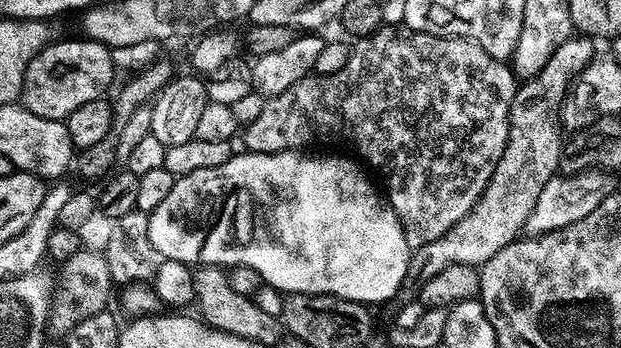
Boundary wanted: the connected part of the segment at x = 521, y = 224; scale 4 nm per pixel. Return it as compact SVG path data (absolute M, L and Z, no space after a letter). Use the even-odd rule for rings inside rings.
M590 38L566 40L552 54L552 58L548 58L548 62L544 62L544 70L540 70L540 74L536 74L531 80L525 81L515 91L514 101L510 107L508 142L500 162L496 162L496 170L492 174L492 178L479 194L478 200L471 206L470 212L464 214L443 236L436 238L436 242L428 242L428 246L417 249L411 255L410 265L406 271L407 281L413 282L415 280L415 285L420 286L424 282L428 282L428 278L440 274L440 270L444 270L444 266L452 266L453 264L484 265L500 250L504 250L504 246L508 246L513 240L519 239L520 233L525 229L528 218L536 206L536 198L540 198L540 190L544 190L544 186L548 186L548 182L559 171L558 163L562 160L562 154L564 155L564 135L562 136L564 128L560 123L562 103L571 91L574 81L582 75L583 70L590 65L591 60L595 59L594 44L595 41Z

